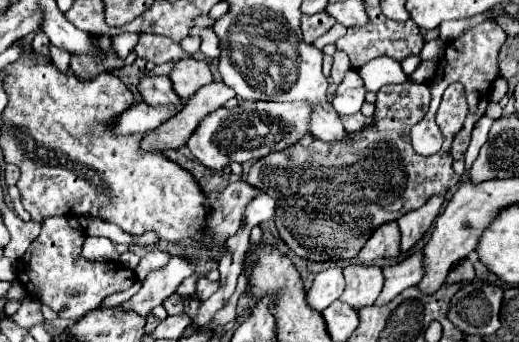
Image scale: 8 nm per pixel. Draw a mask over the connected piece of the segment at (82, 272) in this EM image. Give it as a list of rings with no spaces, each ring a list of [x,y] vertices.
[[[48,217],[42,223],[42,233],[30,245],[28,253],[18,261],[18,281],[30,293],[36,295],[40,303],[54,309],[62,319],[84,317],[88,311],[98,309],[98,305],[112,293],[128,289],[136,275],[122,263],[90,263],[80,251],[84,243],[84,233],[68,225],[68,217]]]

